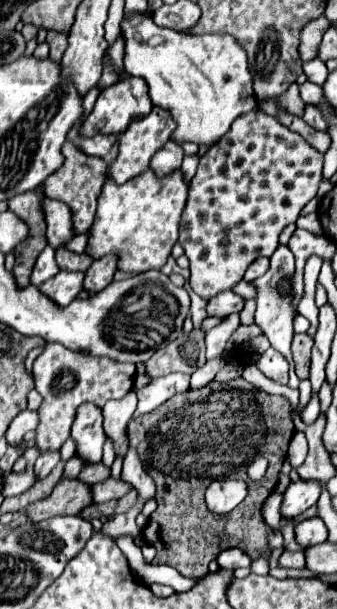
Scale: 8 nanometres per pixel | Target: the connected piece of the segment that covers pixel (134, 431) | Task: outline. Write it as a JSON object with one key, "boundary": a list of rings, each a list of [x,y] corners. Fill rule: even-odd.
{"boundary":[[[242,377],[232,379],[228,383],[212,381],[202,389],[188,389],[180,395],[162,403],[156,411],[136,417],[128,423],[128,439],[130,445],[140,451],[140,459],[144,459],[146,471],[156,481],[156,511],[150,515],[148,527],[142,529],[142,539],[156,547],[156,565],[170,565],[176,567],[184,577],[202,577],[208,573],[208,563],[218,557],[218,553],[226,547],[240,547],[248,553],[250,559],[270,559],[272,549],[268,547],[268,535],[272,527],[264,521],[260,507],[264,499],[272,493],[278,483],[278,473],[282,461],[288,453],[288,443],[294,435],[294,423],[290,419],[290,403],[282,395],[268,395]],[[254,457],[268,459],[268,473],[262,483],[258,483],[258,509],[256,511],[240,511],[248,509],[252,503],[252,491],[248,491],[246,499],[234,509],[236,513],[230,515],[216,515],[210,513],[204,503],[204,491],[214,479],[246,479],[246,467],[254,461]]]}

